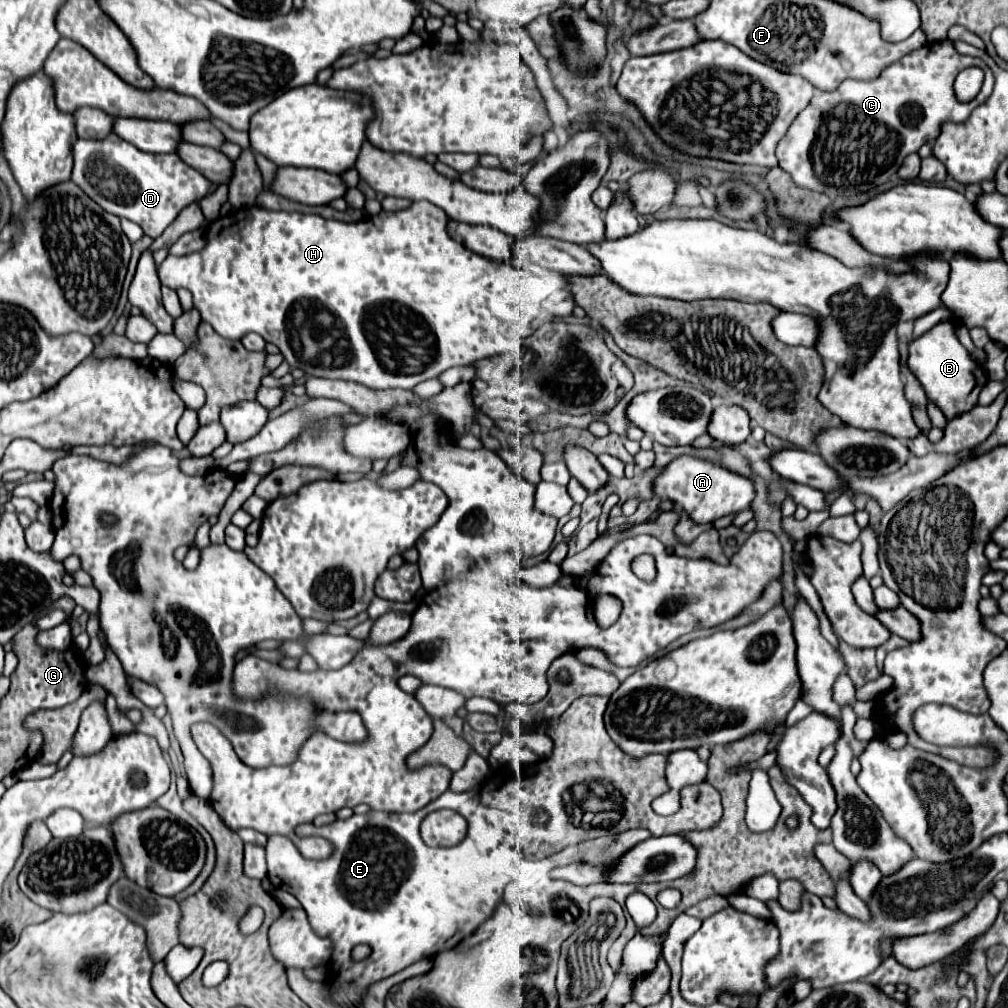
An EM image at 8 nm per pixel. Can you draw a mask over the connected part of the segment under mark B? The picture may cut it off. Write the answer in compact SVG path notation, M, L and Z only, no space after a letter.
M951 321L939 323L927 333L923 333L919 339L911 341L907 363L915 377L921 381L927 397L931 397L931 401L935 401L943 409L947 419L953 419L959 413L965 413L967 409L975 407L977 395L987 383L983 367L959 343L959 339L955 337L955 325Z

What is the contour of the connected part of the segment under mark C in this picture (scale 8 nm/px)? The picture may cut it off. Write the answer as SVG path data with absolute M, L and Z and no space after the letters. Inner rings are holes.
M945 39L943 43L929 43L929 45L923 45L921 49L915 49L915 51L911 51L909 55L905 55L903 59L895 61L893 65L889 65L889 67L881 73L881 77L877 77L877 79L873 79L873 81L845 79L835 91L831 91L831 93L817 93L817 95L811 99L811 103L809 103L809 105L797 115L797 119L791 123L791 127L789 127L787 133L785 133L785 137L779 141L779 145L777 145L779 167L791 175L791 179L793 179L793 183L795 183L797 187L803 187L803 189L809 189L809 191L835 193L835 195L841 195L841 197L851 197L851 195L857 195L857 193L867 193L869 189L873 189L873 187L883 185L885 181L889 181L889 177L891 177L893 173L897 173L897 169L901 167L901 163L903 163L903 159L905 159L907 155L915 153L915 151L917 151L921 145L925 145L925 143L933 145L935 139L937 139L939 133L941 133L941 125L943 125L943 123L947 123L947 121L951 121L951 123L963 123L963 121L971 115L971 111L973 111L977 105L981 105L981 103L991 95L991 91L993 91L993 73L991 73L991 69L987 67L985 61L981 61L981 59L977 59L977 57L961 55L961 53L955 49L955 45L953 45L951 39ZM969 65L977 65L979 69L985 71L985 83L983 83L979 95L977 95L973 101L969 101L969 103L959 103L959 101L955 99L955 93L953 93L953 81L955 81L957 73L963 71L963 69L969 67Z

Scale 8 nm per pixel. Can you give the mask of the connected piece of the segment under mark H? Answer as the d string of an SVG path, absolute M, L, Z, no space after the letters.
M419 201L413 203L409 209L387 213L381 211L375 217L357 221L357 223L343 223L335 219L323 219L319 215L303 215L303 213L287 213L287 211L271 211L263 209L259 205L253 205L249 209L241 209L235 215L221 217L213 221L207 227L207 243L201 251L183 255L183 257L167 257L161 263L159 279L163 285L171 289L189 289L193 293L193 303L201 313L201 321L207 321L219 335L227 339L241 339L247 333L259 333L267 343L273 343L283 353L285 361L293 369L303 369L307 375L313 377L325 377L325 379L345 379L361 383L369 389L413 389L421 381L433 379L439 373L459 367L459 365L471 365L473 361L479 361L483 357L491 357L505 351L505 339L523 341L529 337L543 321L545 321L545 309L543 309L543 279L525 277L519 269L515 269L509 263L493 263L487 257L481 257L465 245L457 243L449 235L449 221L451 217L443 213L443 209Z

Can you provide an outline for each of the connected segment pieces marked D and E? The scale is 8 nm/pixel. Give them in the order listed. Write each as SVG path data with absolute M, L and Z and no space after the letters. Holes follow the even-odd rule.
M115 133L103 141L77 139L73 145L73 157L75 165L71 179L109 213L141 225L151 239L157 239L175 221L181 209L211 193L211 181L197 169L189 167L181 157L143 153Z
M447 789L443 795L433 799L427 807L415 813L377 813L383 815L375 819L375 811L365 815L351 815L349 819L335 819L329 825L315 827L305 823L295 827L295 835L321 835L335 845L335 853L327 861L309 861L305 859L293 841L285 835L271 835L267 841L267 867L269 881L273 887L289 891L303 905L311 927L317 935L329 937L333 941L331 969L337 977L339 989L335 1001L343 1005L353 1005L361 993L351 993L375 983L383 977L389 977L407 965L433 957L449 941L449 947L457 945L463 937L469 937L485 919L489 919L503 897L505 885L511 881L509 871L515 859L515 839L509 825L509 813L481 805L477 791L455 793ZM435 809L453 809L461 813L469 823L469 833L463 843L455 847L429 847L419 835L419 817ZM365 943L371 947L371 955L365 961L351 963L351 947Z

